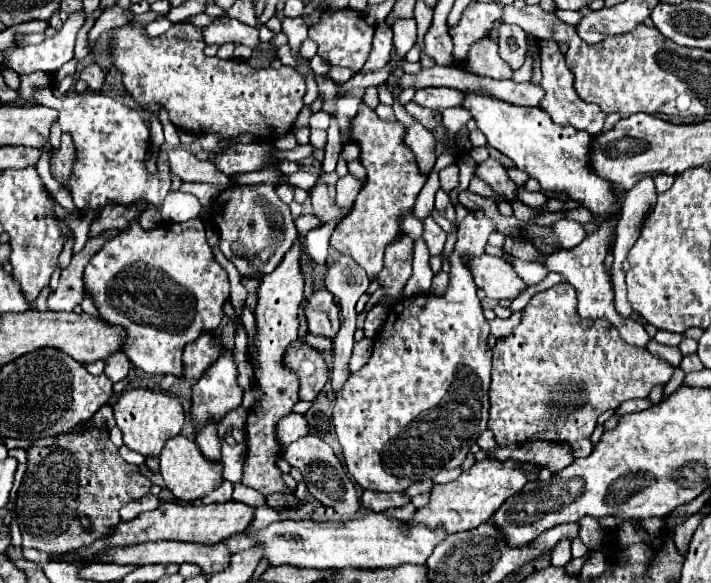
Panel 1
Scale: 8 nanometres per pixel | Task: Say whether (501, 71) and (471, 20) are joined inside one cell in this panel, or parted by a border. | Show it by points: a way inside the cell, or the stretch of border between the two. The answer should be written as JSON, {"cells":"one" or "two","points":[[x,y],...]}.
{"cells":"two","points":[[465,68],[465,60],[467,59],[470,47],[474,43],[476,43],[477,40],[484,39],[484,37],[488,35]]}

